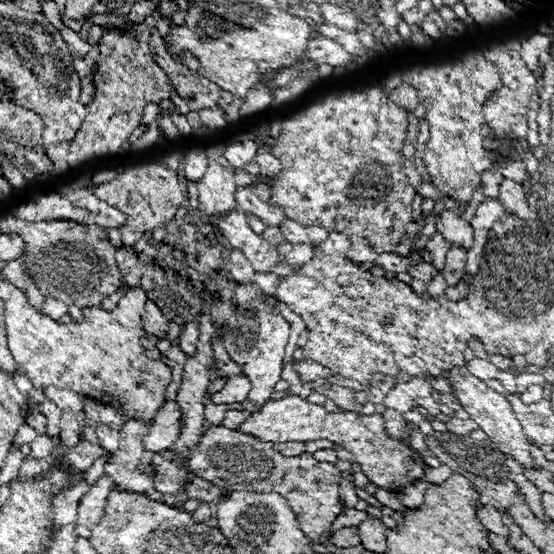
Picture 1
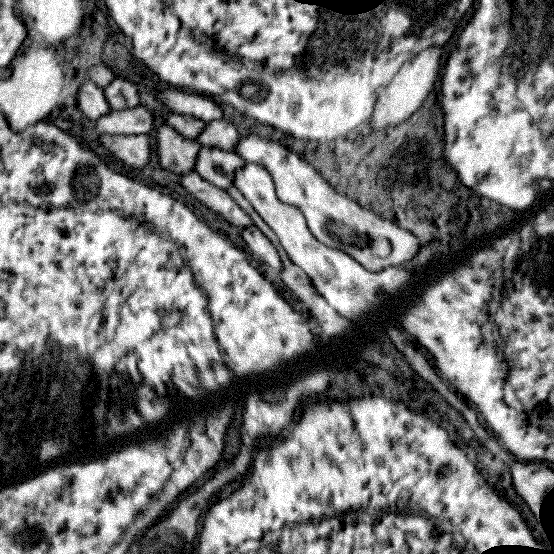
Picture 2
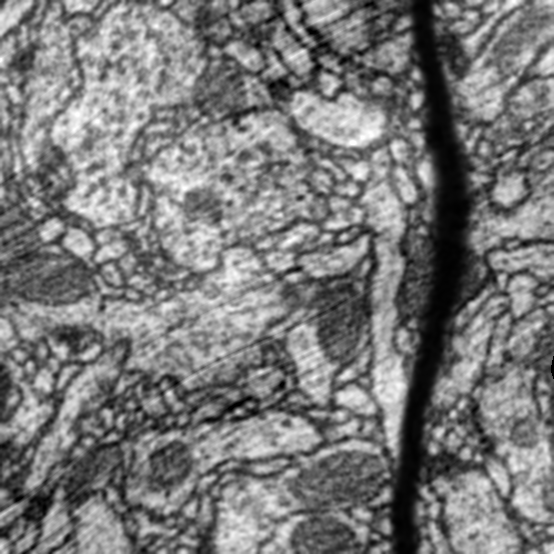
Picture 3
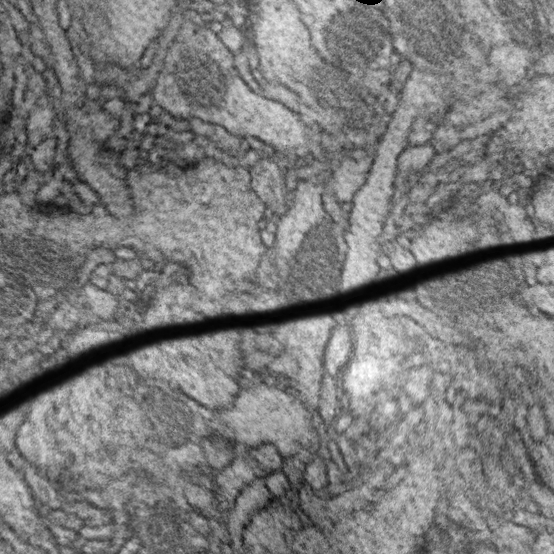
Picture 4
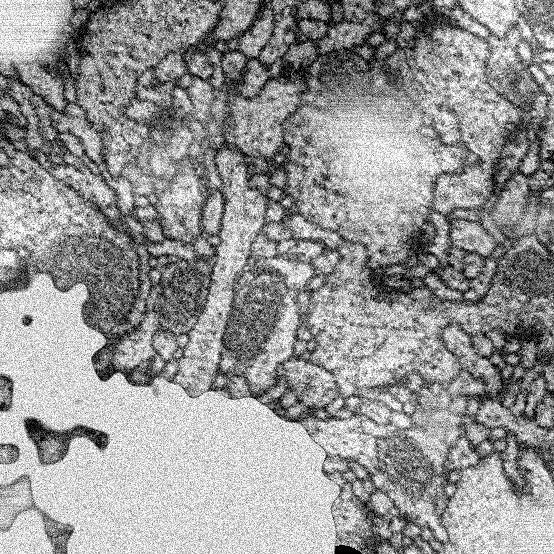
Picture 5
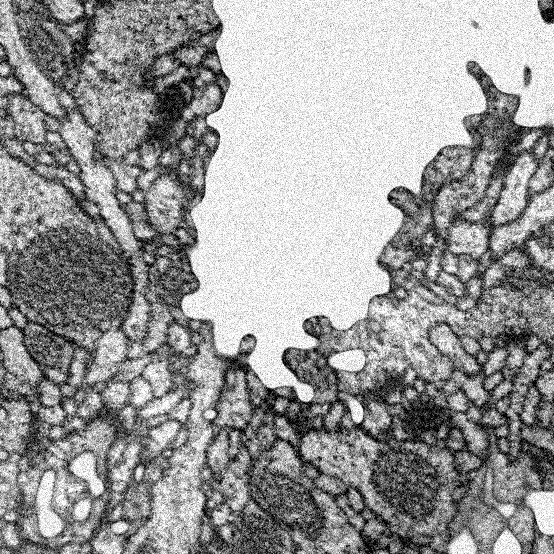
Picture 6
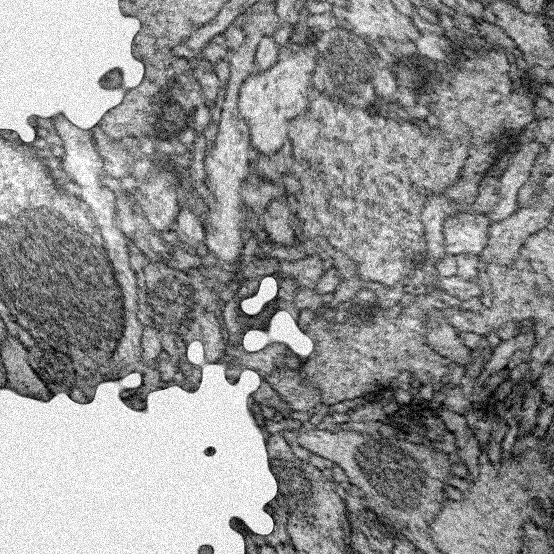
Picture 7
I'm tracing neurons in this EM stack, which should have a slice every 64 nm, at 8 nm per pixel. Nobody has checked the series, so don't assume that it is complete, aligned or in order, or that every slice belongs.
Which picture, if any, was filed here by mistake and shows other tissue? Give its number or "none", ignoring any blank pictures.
2

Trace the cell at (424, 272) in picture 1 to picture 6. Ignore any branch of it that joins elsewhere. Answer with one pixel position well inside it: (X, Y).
(455, 287)

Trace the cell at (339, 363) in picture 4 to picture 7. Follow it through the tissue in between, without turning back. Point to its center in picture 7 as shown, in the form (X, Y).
(190, 230)

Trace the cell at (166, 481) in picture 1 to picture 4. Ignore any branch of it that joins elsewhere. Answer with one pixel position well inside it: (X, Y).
(419, 135)

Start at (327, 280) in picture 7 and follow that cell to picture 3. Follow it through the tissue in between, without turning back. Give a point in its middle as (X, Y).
(280, 261)

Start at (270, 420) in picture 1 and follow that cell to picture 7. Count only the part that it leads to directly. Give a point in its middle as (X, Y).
(398, 478)

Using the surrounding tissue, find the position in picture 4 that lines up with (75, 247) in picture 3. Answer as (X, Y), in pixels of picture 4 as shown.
(70, 299)

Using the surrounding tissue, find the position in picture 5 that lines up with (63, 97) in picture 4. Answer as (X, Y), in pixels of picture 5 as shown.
(528, 439)

